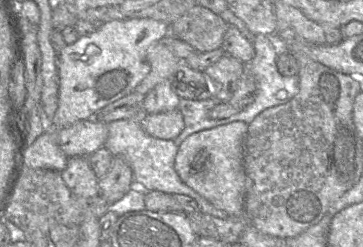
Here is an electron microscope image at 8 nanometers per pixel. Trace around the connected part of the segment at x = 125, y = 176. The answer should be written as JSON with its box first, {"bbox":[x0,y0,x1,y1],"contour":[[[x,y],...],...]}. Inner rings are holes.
{"bbox":[98,157,133,203],"contour":[[[114,157],[107,174],[98,181],[99,196],[115,203],[130,190],[132,182],[133,173],[129,165],[121,158]]]}

